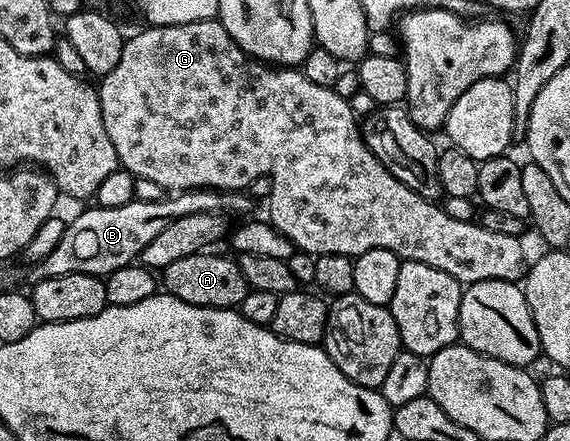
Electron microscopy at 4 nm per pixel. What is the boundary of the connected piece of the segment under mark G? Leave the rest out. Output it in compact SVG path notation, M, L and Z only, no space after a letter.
M204 19L170 27L149 25L144 29L146 31L141 31L138 35L130 34L126 38L123 54L119 56L119 65L115 65L115 69L104 75L99 83L103 129L107 129L107 137L111 137L111 145L115 145L118 164L124 170L130 171L134 179L155 181L155 185L159 185L166 192L176 193L198 191L204 187L209 191L239 191L248 189L251 181L255 181L255 177L270 175L273 179L271 192L273 200L268 204L270 205L268 222L276 226L281 234L286 235L298 251L305 251L314 257L327 253L356 257L367 253L367 249L391 249L391 253L395 253L403 261L406 259L423 261L423 265L443 269L443 273L455 277L462 285L488 279L517 281L522 278L527 267L525 251L521 248L522 240L518 236L507 233L491 233L491 229L483 229L477 221L471 223L455 221L455 217L447 217L444 206L423 198L407 185L403 185L403 181L396 179L393 172L377 160L377 155L371 153L371 149L367 149L359 119L357 123L356 117L353 116L354 104L348 99L339 97L339 93L335 93L332 87L314 85L312 81L307 81L307 77L299 69L278 67L254 59L229 36L227 29L223 29L223 25L217 19Z

